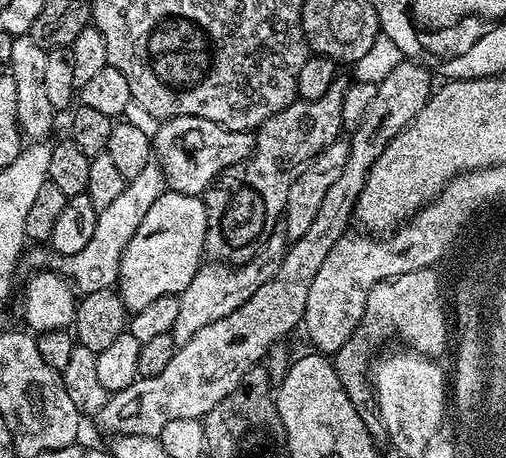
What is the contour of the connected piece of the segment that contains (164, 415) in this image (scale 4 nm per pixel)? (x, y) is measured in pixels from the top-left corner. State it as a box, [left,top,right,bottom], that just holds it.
[95,59,435,438]

